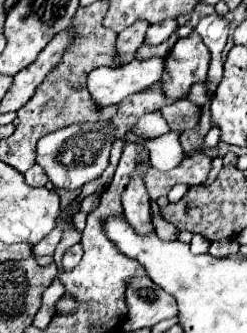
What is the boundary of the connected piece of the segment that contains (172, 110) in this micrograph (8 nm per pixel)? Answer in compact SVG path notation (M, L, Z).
M177 99L175 103L165 105L165 109L161 109L161 113L167 119L171 131L179 131L179 133L193 129L199 121L199 113L197 113L195 105L187 99Z

